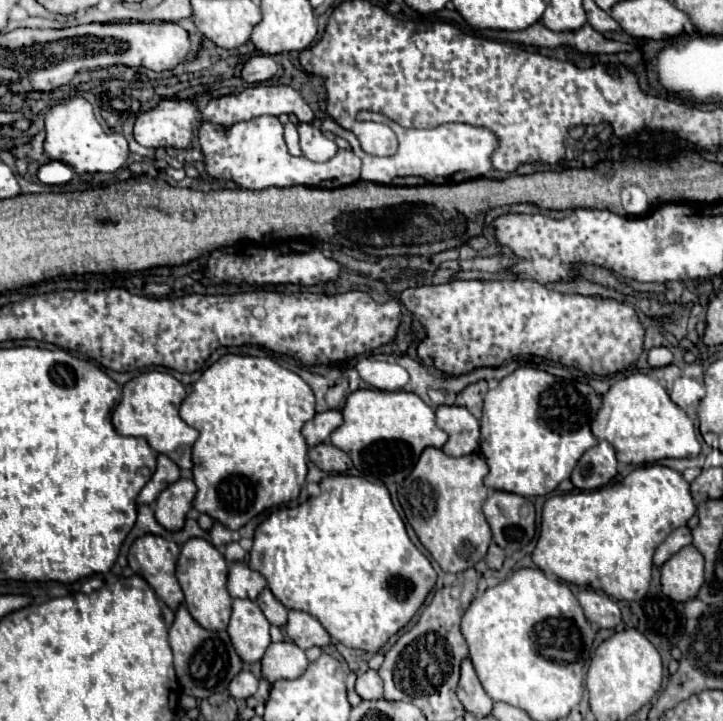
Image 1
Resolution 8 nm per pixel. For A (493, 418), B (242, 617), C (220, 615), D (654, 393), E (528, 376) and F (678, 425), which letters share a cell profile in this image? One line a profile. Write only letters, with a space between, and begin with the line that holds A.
A E
B
C
D F

